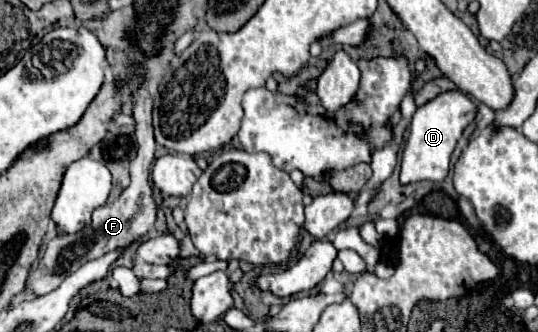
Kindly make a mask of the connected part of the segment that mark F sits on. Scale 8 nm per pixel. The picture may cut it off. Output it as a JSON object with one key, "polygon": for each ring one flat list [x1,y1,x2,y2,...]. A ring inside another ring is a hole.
{"polygon":[[138,86,134,94,134,118,136,118,136,138,138,138,138,156,130,162,130,186,120,194,120,198,114,204,100,206,92,214,92,224,82,228,74,234,58,234,54,240,48,242,46,254,40,260,38,268,30,272,28,288,42,296,52,290,56,290,66,274,72,274,80,266,84,266,90,260,96,260,104,256,106,252,112,252,116,248,129,246,140,236,148,234,150,228,156,224,156,202,154,202,154,190,150,182,150,168,154,164,154,152,156,152,156,140,154,140,154,128,152,128,152,102,148,100,148,86]]}

